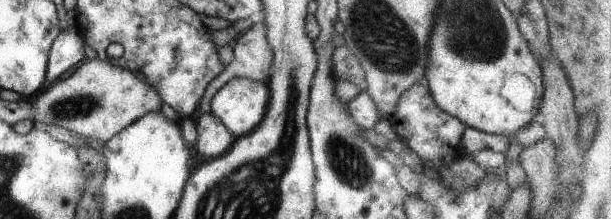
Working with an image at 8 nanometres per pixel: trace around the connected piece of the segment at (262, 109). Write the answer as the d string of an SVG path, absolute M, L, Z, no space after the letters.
M233 78L225 82L225 85L222 85L212 97L210 112L219 118L236 138L241 138L252 132L263 121L269 100L268 84L249 78Z

